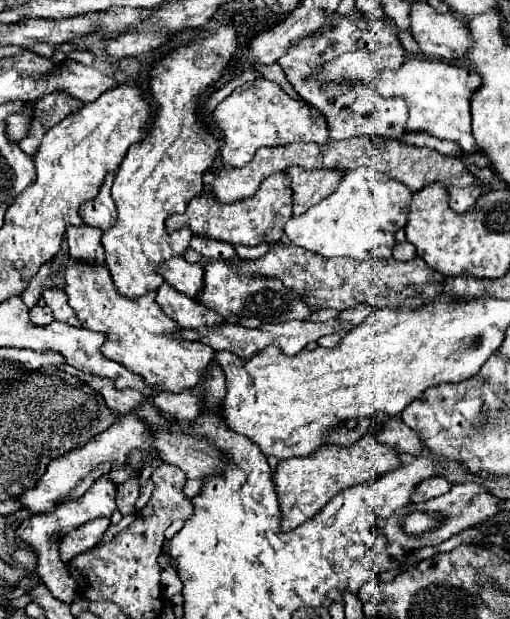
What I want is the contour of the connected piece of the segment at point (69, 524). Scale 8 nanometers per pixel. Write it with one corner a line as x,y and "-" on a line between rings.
100,477
98,481
94,481
94,485
78,499
70,499
70,501
64,501
62,505
56,507
54,513
42,513
42,515
32,515
28,519
24,519
18,529
16,529
16,535
28,543
30,547
36,549
38,553
38,577
42,579
42,583
50,589
50,593
64,601
64,603
72,603
78,595
78,585
74,579
70,579
68,571
66,571
66,565
60,563
60,553
58,553
58,545
60,545
60,539
64,535
68,535
70,531
74,531
76,527
84,525
86,521
92,521
96,517
112,517
112,513
116,511
116,485
112,481
108,481
106,477

